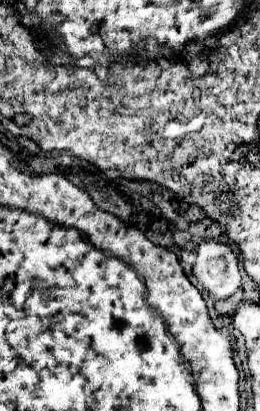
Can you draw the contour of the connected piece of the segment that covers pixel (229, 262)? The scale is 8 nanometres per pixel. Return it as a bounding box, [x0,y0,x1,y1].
[193,239,241,301]

